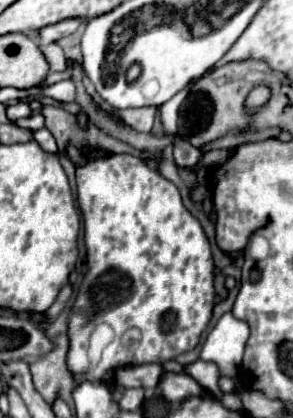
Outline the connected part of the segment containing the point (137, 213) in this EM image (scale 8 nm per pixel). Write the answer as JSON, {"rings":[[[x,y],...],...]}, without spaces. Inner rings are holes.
{"rings":[[[110,154],[108,158],[90,160],[86,166],[76,168],[78,206],[84,216],[84,240],[88,248],[88,272],[78,290],[76,302],[68,316],[68,370],[80,386],[80,382],[106,384],[112,394],[120,394],[116,384],[116,370],[124,364],[162,364],[176,356],[194,350],[202,330],[206,330],[214,310],[214,258],[210,242],[200,222],[182,204],[178,188],[168,182],[160,172],[148,168],[142,158],[130,154]],[[96,322],[104,322],[114,330],[114,342],[106,346],[106,356],[98,366],[90,366],[90,336]],[[128,328],[140,330],[140,342],[134,352],[128,352],[120,338]]]}

